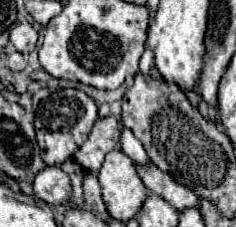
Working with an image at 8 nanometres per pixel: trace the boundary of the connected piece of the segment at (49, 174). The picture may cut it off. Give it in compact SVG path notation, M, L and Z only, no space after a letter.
M45 167L33 183L33 193L49 205L67 205L71 199L71 183L61 167Z

